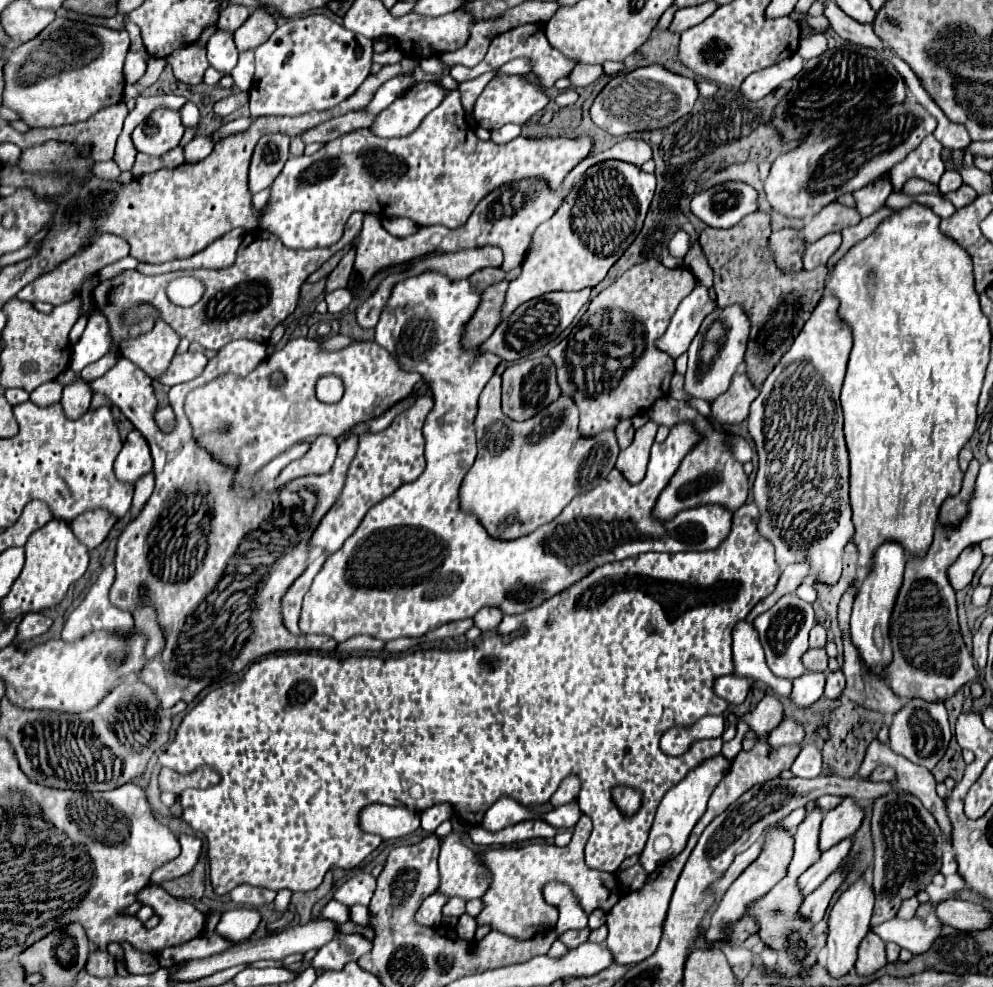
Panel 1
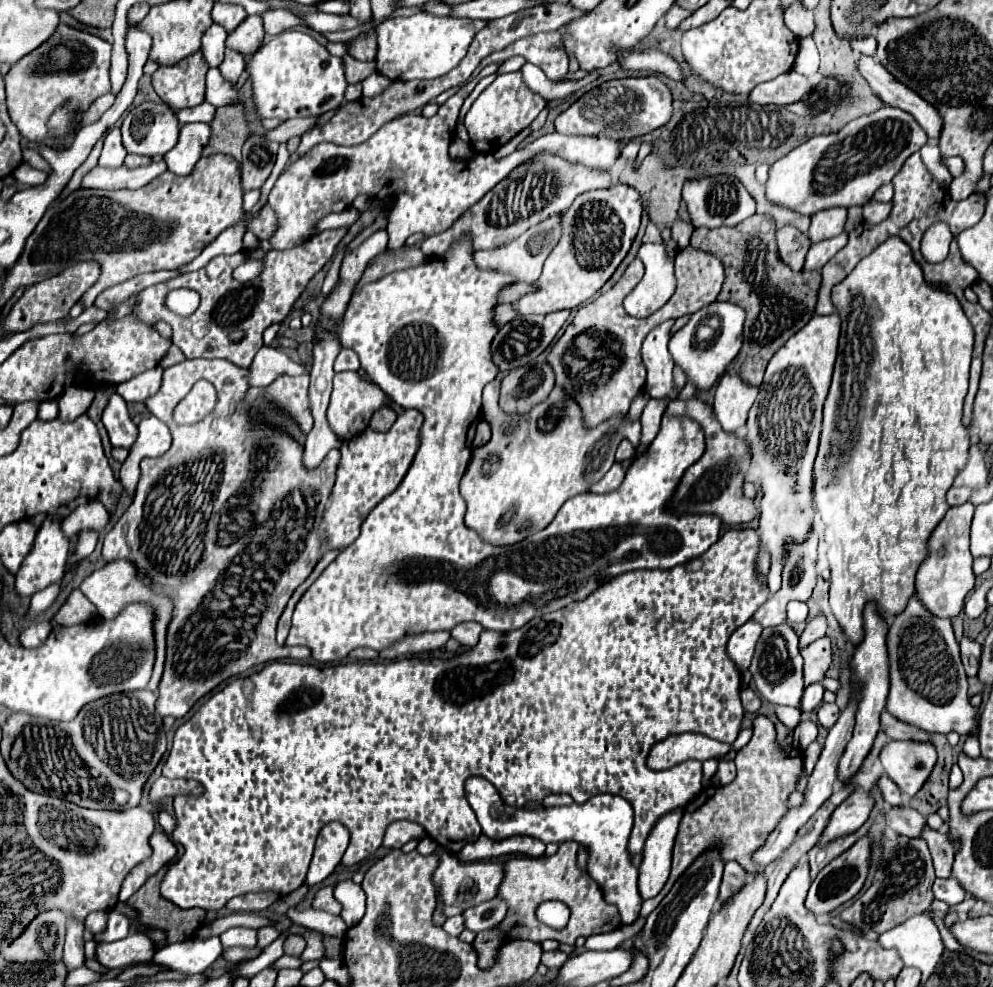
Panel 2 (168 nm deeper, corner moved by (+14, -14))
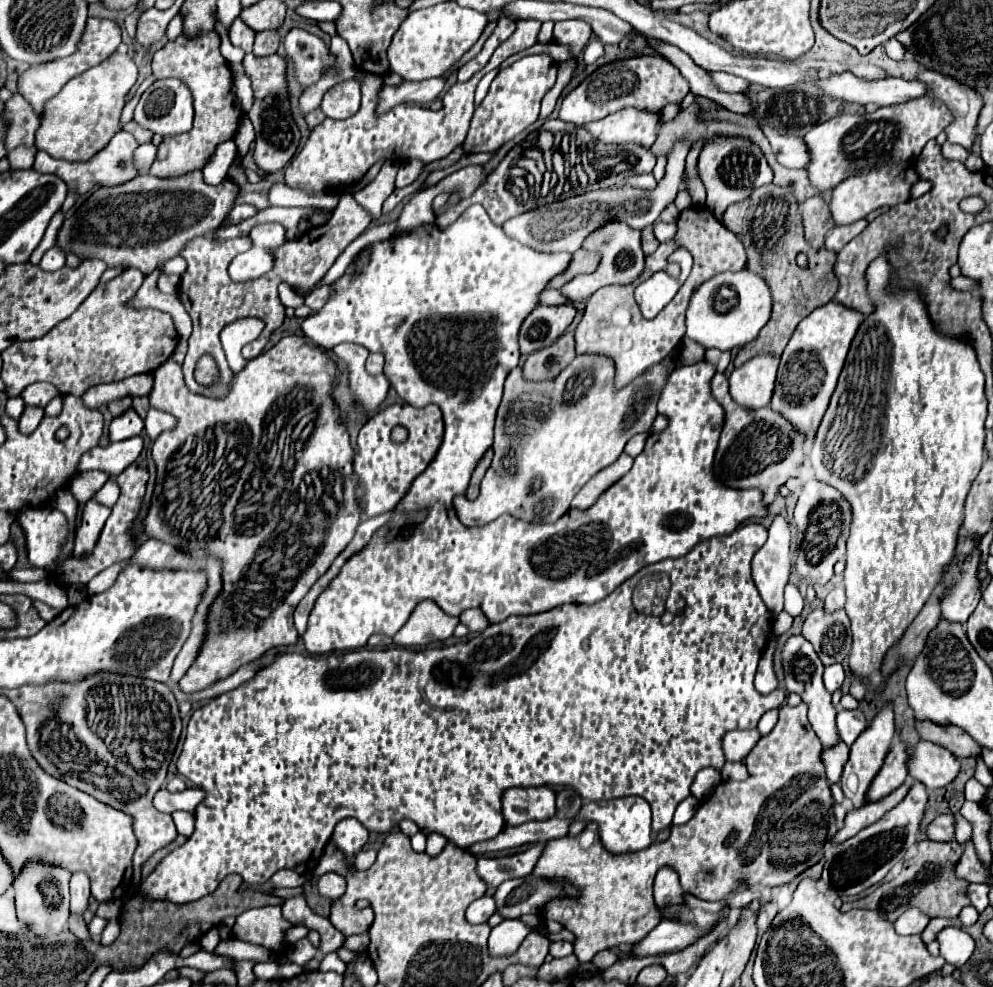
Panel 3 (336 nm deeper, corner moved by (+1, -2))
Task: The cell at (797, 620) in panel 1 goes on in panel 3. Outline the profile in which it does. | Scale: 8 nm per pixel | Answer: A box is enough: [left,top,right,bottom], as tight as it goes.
[781,635,839,747]

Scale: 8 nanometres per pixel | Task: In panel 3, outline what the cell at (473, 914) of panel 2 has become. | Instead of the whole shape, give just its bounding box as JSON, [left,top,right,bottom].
[495,875,571,919]

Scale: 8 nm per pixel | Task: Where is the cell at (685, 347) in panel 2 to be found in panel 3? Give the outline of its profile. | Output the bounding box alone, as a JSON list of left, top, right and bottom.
[685,269,771,351]

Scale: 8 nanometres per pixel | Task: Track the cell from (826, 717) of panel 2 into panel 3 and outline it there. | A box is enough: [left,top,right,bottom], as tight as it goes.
[837,709,867,745]

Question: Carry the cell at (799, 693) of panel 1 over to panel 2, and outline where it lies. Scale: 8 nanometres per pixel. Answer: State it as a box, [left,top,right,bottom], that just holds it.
[802,683,826,711]

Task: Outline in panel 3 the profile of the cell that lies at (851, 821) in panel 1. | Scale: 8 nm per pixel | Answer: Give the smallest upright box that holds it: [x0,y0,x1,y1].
[867,743,907,803]

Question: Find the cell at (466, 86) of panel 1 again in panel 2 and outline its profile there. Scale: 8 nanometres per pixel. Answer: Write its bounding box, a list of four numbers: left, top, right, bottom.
[498,57,526,73]

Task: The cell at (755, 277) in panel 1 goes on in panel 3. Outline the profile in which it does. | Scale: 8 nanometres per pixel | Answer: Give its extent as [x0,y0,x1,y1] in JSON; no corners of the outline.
[723,183,839,367]

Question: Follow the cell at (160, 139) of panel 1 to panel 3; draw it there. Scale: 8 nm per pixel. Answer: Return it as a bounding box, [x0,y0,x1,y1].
[133,79,193,137]

